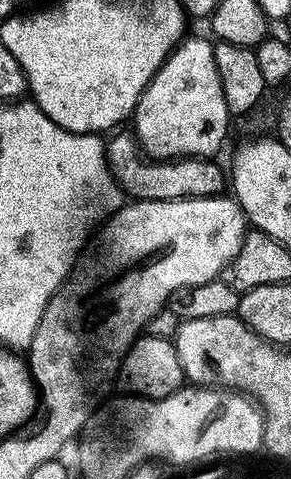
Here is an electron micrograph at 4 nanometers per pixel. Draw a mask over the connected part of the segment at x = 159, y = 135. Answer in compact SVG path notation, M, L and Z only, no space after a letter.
M185 37L177 43L164 60L164 64L161 65L156 71L156 75L148 83L148 88L140 95L140 100L136 106L134 112L134 120L136 119L136 128L134 128L134 134L136 141L140 145L140 150L148 156L149 159L178 159L181 157L212 157L217 153L216 150L224 143L224 138L228 135L228 119L230 120L230 112L226 105L226 97L222 93L222 81L218 77L218 65L214 65L214 43L211 38L208 39L191 39L191 37Z

